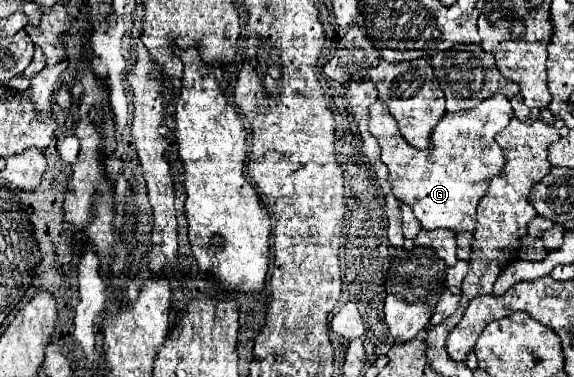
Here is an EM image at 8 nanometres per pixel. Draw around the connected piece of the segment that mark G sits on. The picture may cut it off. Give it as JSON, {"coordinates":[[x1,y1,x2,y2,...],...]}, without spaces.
{"coordinates":[[495,94,475,108,447,112,431,132,431,146,419,150,403,138,387,106,377,100,369,108,369,132,381,146,381,160,389,168,393,196,411,206,421,228,473,232,475,206,505,162,501,146,495,142,495,134,503,130,511,118,511,104,503,94]]}

